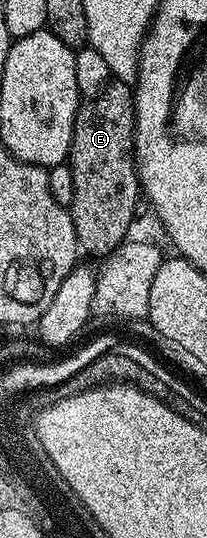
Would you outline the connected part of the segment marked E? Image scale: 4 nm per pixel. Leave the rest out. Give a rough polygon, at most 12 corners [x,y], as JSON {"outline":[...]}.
{"outline":[[132,85],[73,126],[73,230],[106,258],[141,204]]}

